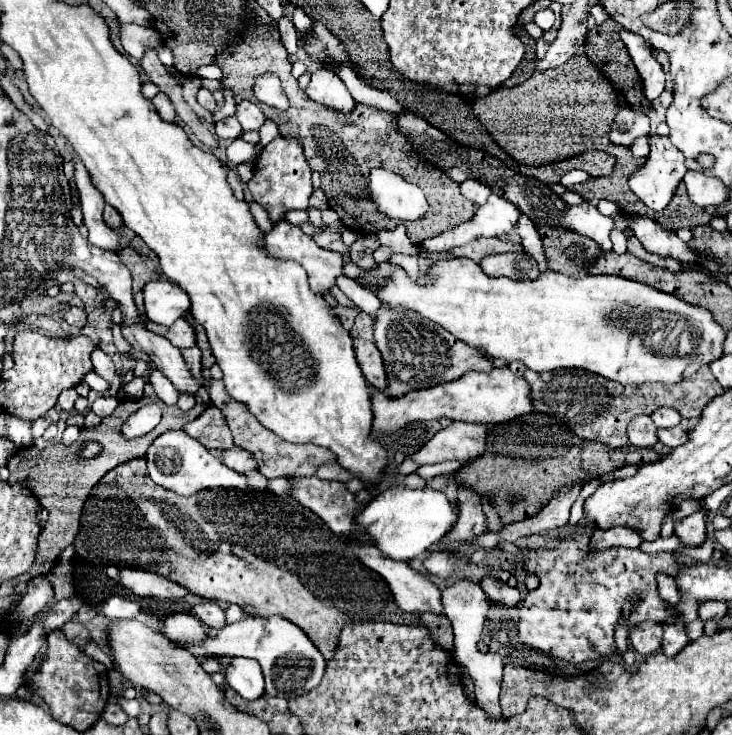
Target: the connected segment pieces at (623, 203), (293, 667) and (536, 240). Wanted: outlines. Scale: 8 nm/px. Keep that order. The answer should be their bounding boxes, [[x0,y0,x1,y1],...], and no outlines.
[[473,53,711,231],[175,617,325,699],[517,215,547,273]]

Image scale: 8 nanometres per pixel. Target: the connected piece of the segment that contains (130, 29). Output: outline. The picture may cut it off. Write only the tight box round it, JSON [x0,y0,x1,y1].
[119,23,161,59]

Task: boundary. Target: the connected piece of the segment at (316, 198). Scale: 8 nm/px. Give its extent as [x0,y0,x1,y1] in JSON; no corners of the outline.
[309,189,329,211]

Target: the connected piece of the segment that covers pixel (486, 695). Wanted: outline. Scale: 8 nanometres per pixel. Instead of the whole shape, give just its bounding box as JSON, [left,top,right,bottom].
[441,579,503,719]

